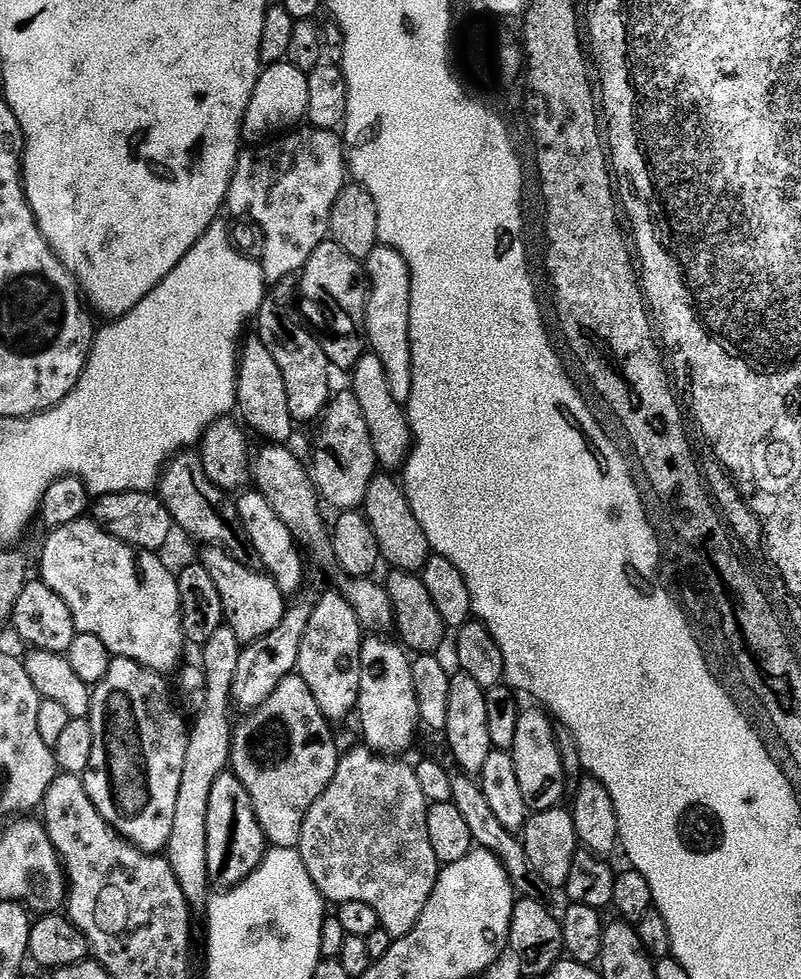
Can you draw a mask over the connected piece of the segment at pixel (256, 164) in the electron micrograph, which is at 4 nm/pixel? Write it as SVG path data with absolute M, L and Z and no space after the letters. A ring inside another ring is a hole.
M304 126L263 146L249 148L252 148L249 152L241 151L236 157L236 167L232 169L232 176L228 181L227 211L232 211L233 217L252 221L262 230L262 263L264 277L268 282L284 280L292 275L295 277L303 269L310 254L314 254L316 247L329 235L328 218L332 213L332 206L346 186L346 161L343 158L341 137L326 128Z

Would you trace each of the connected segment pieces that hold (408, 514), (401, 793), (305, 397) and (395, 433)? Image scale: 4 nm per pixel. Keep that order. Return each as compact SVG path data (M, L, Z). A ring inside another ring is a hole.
M386 472L377 473L371 480L367 490L362 510L371 523L374 536L378 540L381 559L390 564L396 570L405 572L421 571L428 557L431 555L431 548L422 526L410 510L409 502L405 498L404 489L401 483L393 475Z
M367 746L359 747L354 749L353 752L345 751L341 755L340 764L336 768L336 773L330 782L330 786L320 795L318 802L314 802L314 806L310 806L302 826L302 838L300 839L298 855L300 855L299 859L306 866L314 886L320 891L325 901L332 902L332 900L336 900L335 903L337 905L342 905L346 902L366 902L366 906L374 906L374 910L378 910L378 918L381 925L393 938L405 936L410 934L410 930L414 930L414 926L422 918L422 912L426 910L426 904L430 902L430 894L434 890L437 878L440 877L442 867L434 854L434 846L430 846L430 830L426 830L426 818L428 817L430 805L428 799L422 794L422 786L418 786L416 769L411 763L403 764L400 761L403 759L389 758L387 755Z
M266 298L261 302L260 309L254 317L255 324L255 335L262 342L262 346L270 350L270 358L278 362L278 370L282 370L282 382L286 382L286 398L290 402L293 421L315 421L328 407L329 353L324 353L323 346L302 325L295 324L291 314L272 298Z
M371 352L363 353L351 370L350 377L352 377L350 391L353 392L362 408L377 465L388 472L399 471L411 451L412 431L403 405L394 402L393 395L390 394L381 360Z

